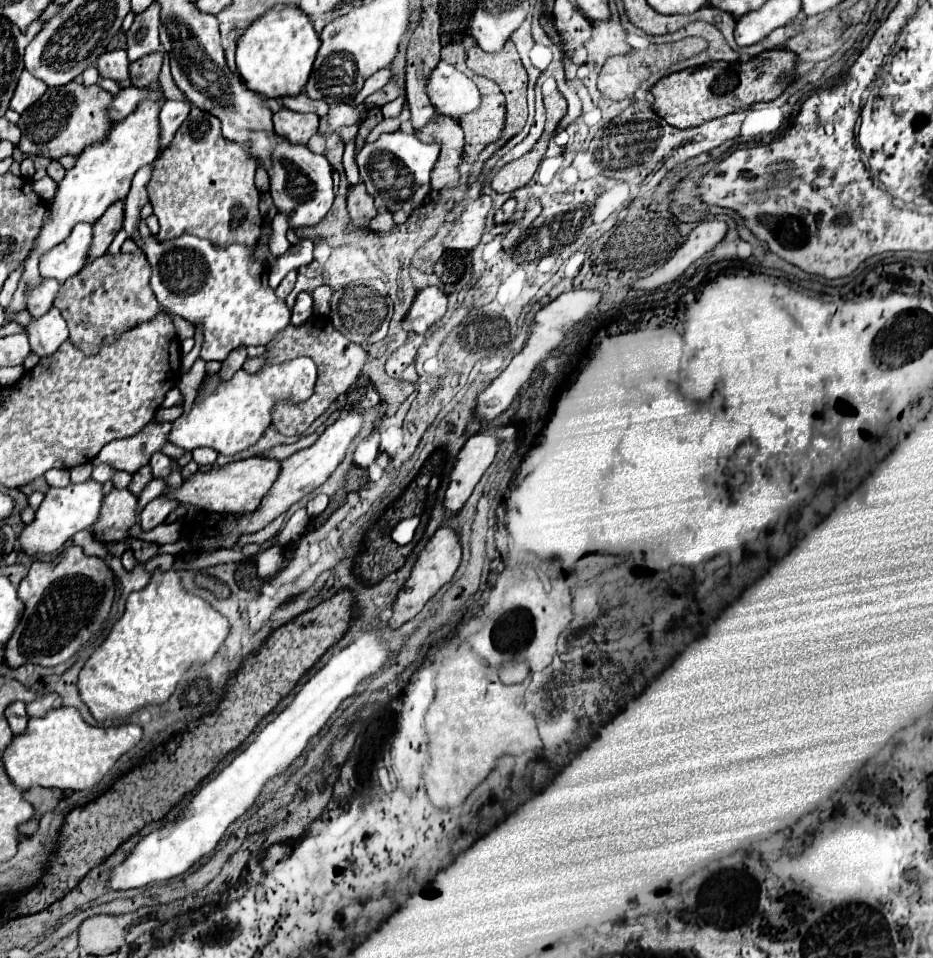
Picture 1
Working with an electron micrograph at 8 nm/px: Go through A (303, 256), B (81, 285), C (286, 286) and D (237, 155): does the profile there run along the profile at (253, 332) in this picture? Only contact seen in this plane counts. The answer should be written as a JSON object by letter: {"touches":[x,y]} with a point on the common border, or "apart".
{"A":{"touches":[268,282]},"B":{"touches":[151,287]},"C":{"touches":[278,296]},"D":{"touches":[203,238]}}

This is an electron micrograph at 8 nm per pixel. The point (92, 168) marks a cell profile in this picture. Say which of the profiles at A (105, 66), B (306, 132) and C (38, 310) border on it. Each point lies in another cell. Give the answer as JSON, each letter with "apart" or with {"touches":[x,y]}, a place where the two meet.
{"A":"apart","B":"apart","C":{"touches":[32,290]}}

